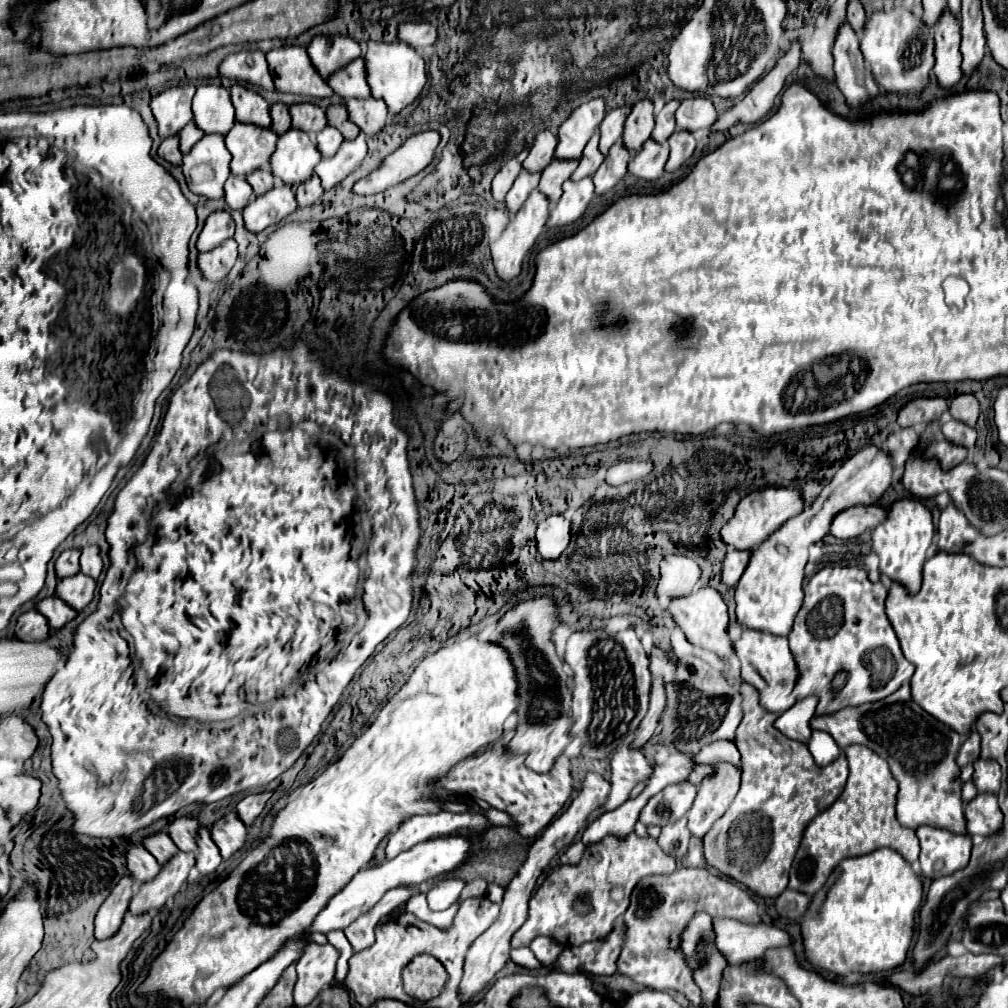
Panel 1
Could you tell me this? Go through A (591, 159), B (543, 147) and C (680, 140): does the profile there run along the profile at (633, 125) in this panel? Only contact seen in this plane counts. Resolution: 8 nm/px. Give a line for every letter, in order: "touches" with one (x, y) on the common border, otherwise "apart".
A: apart
B: apart
C: apart

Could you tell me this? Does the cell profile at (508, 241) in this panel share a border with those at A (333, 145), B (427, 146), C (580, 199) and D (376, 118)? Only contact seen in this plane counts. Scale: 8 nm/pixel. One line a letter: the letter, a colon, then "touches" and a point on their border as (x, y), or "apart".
A: apart
B: apart
C: touches (548, 218)
D: apart

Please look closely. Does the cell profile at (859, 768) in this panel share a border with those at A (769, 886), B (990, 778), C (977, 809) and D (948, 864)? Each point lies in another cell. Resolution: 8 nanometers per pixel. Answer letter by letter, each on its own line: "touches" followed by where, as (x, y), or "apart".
A: touches (819, 813)
B: apart
C: apart
D: touches (919, 846)

